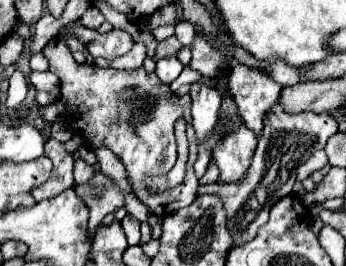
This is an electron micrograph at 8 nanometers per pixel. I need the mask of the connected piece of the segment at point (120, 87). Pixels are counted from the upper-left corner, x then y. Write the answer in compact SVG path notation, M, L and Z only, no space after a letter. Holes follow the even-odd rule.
M63 39L49 41L41 51L49 61L49 71L55 73L61 81L61 97L65 103L65 124L78 131L92 146L104 146L111 149L127 167L129 181L135 195L149 207L155 215L169 215L177 209L191 205L197 197L199 179L193 173L193 161L197 157L197 139L191 127L191 105L189 97L175 97L157 75L147 75L143 69L119 71L119 69L101 69L95 65L77 63L67 49ZM70 113L70 116L67 116ZM179 117L187 119L189 133L189 165L187 175L181 185L165 189L161 195L153 195L145 183L147 177L169 173L177 160L177 145L174 135L174 124Z

